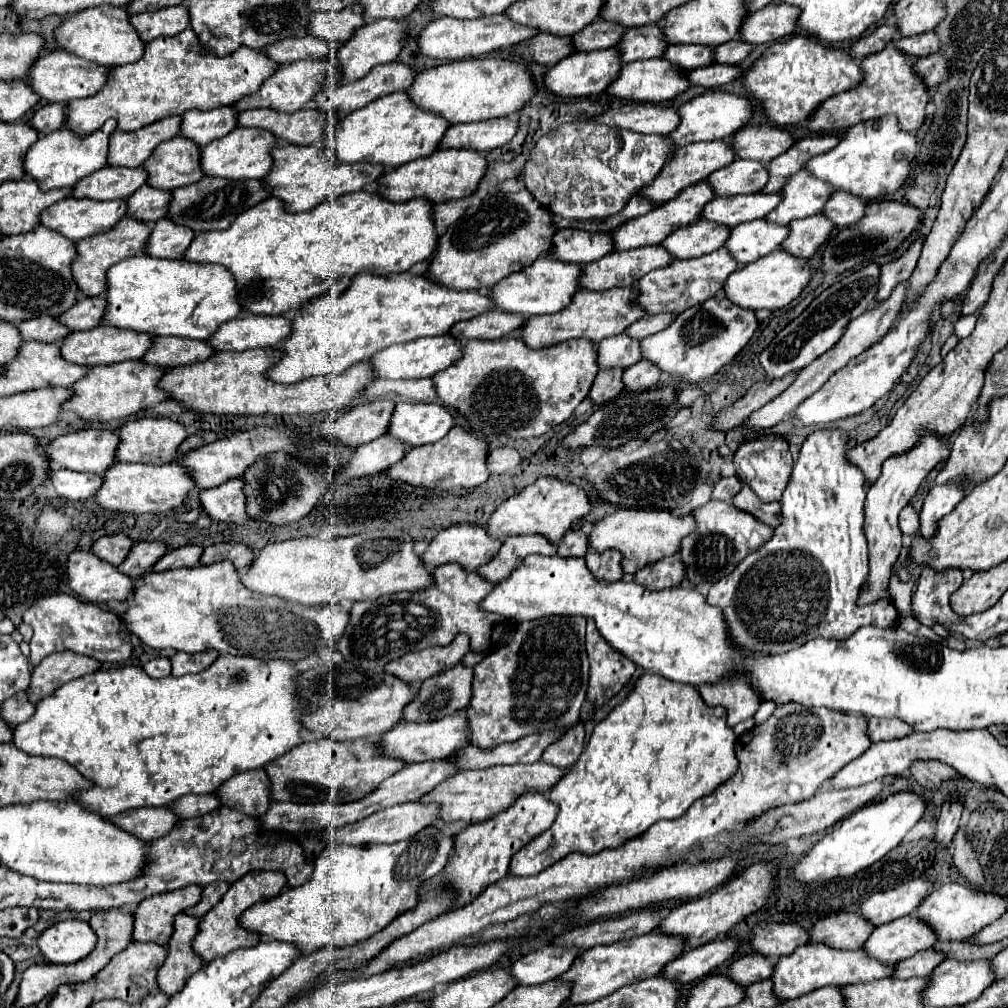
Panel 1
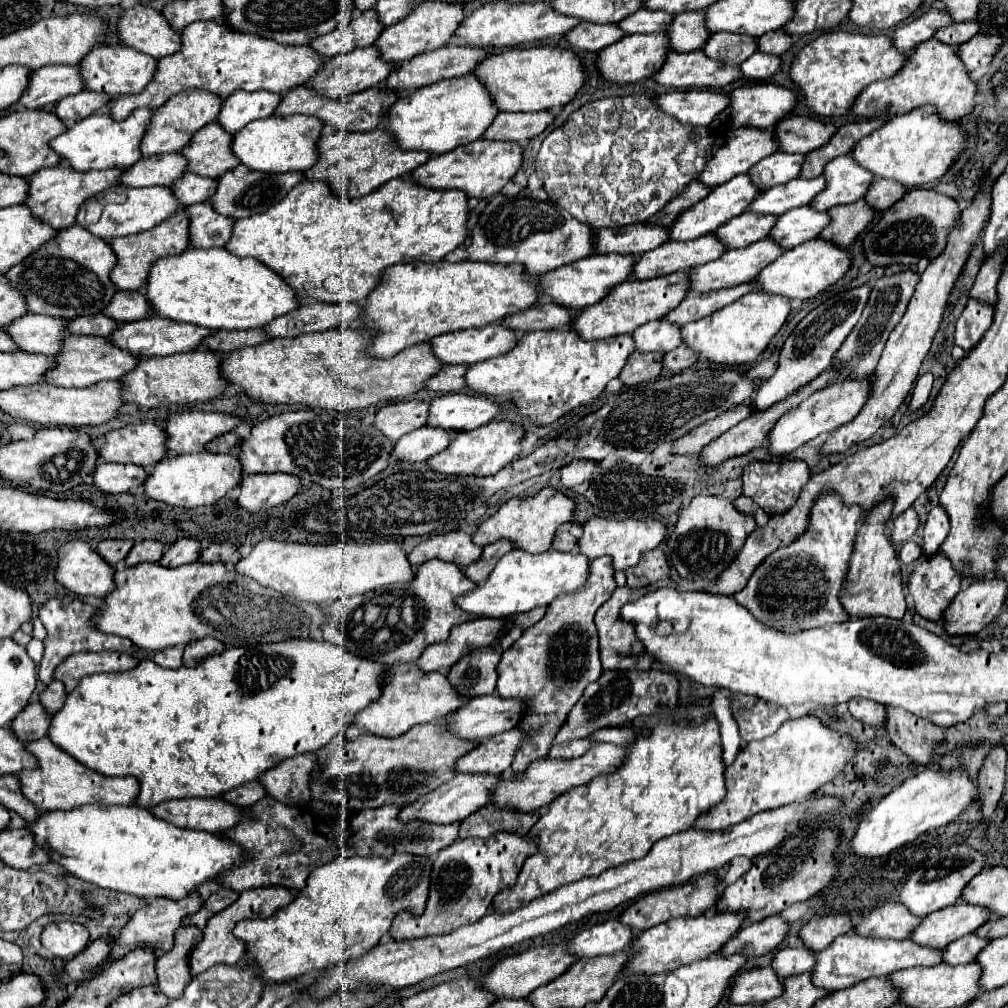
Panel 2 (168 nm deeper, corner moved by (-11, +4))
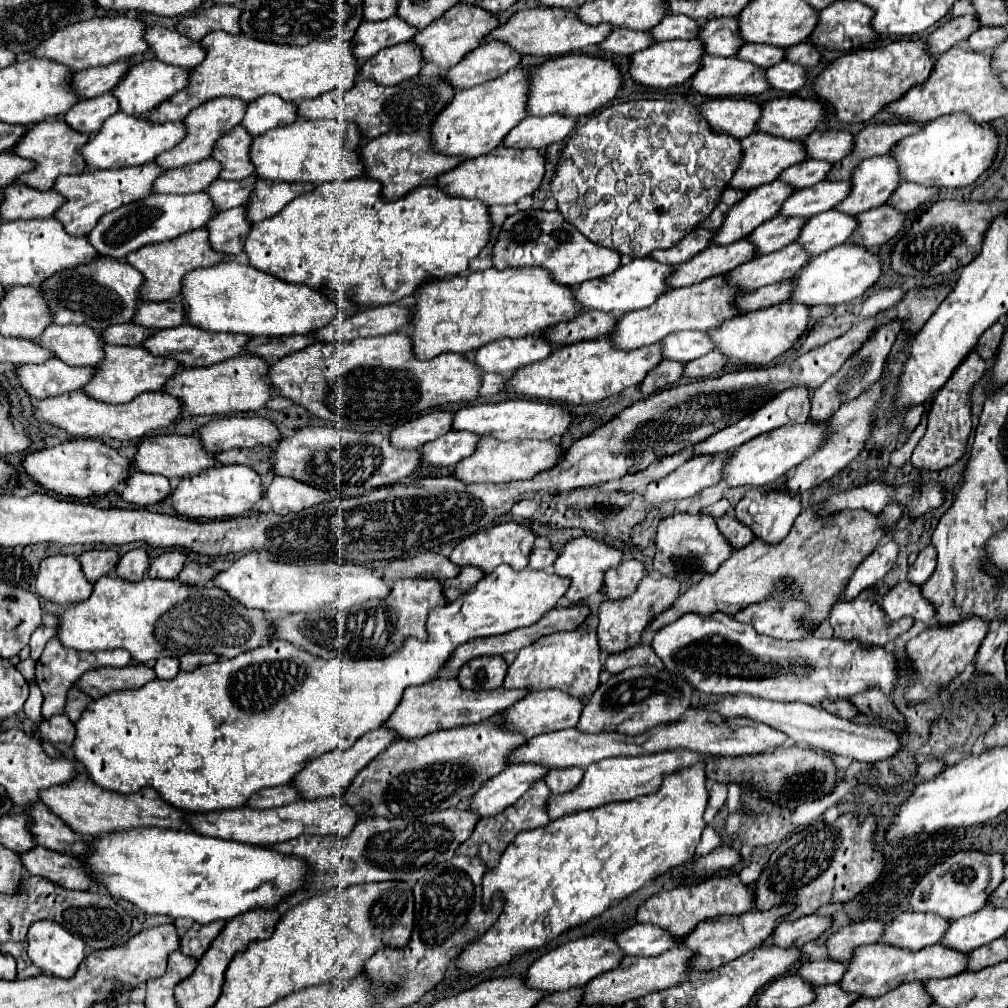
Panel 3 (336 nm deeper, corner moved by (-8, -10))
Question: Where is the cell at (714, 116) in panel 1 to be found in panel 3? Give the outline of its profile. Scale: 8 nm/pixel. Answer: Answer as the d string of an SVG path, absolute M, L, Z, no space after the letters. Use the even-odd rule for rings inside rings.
M775 98L761 104L761 118L757 128L771 136L803 140L815 130L823 116L823 104L817 100Z

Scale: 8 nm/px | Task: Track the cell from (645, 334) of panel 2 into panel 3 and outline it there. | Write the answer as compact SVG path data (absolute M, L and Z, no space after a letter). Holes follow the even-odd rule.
M673 332L673 336L665 336L661 344L661 354L665 360L689 362L713 350L705 332Z

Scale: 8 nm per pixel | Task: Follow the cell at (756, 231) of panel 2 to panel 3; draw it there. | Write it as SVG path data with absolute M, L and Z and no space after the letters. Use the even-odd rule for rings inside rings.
M777 214L775 218L757 226L745 240L749 240L755 246L757 254L769 254L795 242L803 222L805 218L785 218Z

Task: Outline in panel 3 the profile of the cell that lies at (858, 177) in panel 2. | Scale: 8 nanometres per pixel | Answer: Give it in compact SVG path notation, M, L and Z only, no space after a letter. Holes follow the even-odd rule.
M875 156L873 160L863 160L857 168L853 168L853 192L849 192L849 196L837 204L835 210L857 216L865 210L877 208L889 200L899 182L901 178L893 158Z

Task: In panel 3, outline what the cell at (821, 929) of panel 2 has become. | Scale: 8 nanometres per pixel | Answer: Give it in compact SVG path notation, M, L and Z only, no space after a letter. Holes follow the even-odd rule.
M879 920L849 924L849 926L837 930L835 934L831 934L827 938L827 942L825 942L827 954L829 954L831 960L847 962L847 960L851 960L851 954L857 946L879 942L881 932L883 932L883 926L881 926Z

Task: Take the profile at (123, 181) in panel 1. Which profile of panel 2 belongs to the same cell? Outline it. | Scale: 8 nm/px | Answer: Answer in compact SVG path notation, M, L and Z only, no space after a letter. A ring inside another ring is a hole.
M160 154L142 158L122 176L124 186L170 186L186 172L188 160L182 154Z

